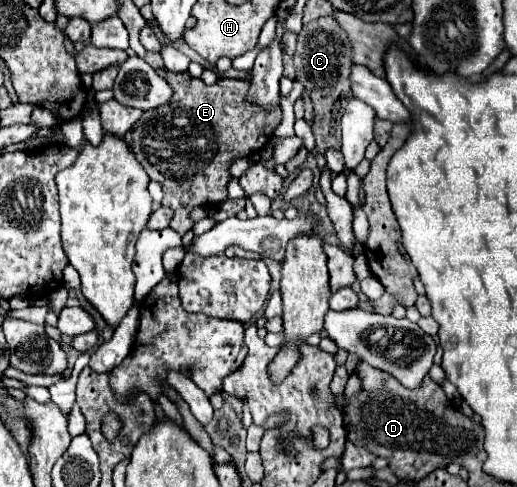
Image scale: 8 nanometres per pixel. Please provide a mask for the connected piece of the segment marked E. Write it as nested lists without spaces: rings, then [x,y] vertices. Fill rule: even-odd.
[[[164,72],[164,78],[174,88],[172,100],[156,110],[146,110],[124,140],[148,176],[160,182],[164,190],[162,204],[174,210],[170,228],[182,236],[192,228],[188,212],[194,206],[214,208],[226,200],[226,186],[232,178],[228,172],[230,164],[240,156],[260,152],[268,144],[282,120],[282,110],[280,106],[276,106],[276,110],[264,110],[264,106],[248,104],[246,94],[250,82],[242,78],[218,78],[214,86],[206,86],[188,72]],[[184,192],[192,194],[190,206],[182,204]]]

